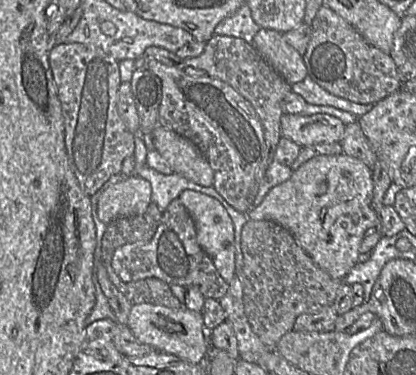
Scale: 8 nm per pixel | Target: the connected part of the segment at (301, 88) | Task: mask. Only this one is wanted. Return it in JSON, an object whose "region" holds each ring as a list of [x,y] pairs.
{"region":[[[308,77],[298,83],[292,84],[291,92],[303,97],[308,104],[332,106],[358,117],[368,113],[374,107],[374,104],[360,104],[337,97]]]}

